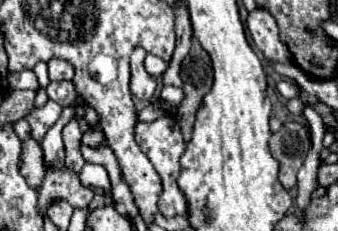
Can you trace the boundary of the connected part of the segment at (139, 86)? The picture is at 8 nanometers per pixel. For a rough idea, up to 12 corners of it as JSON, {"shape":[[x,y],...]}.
{"shape":[[147,51],[131,53],[131,93],[151,99],[157,79],[143,67]]}

